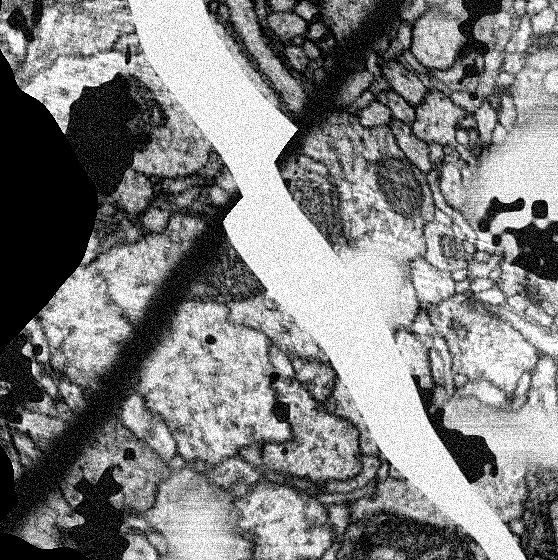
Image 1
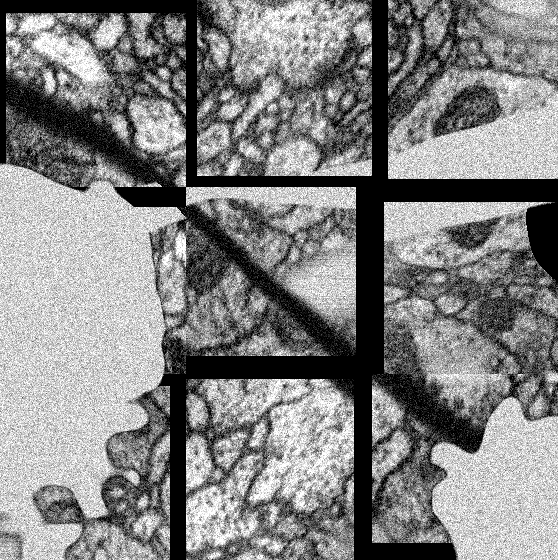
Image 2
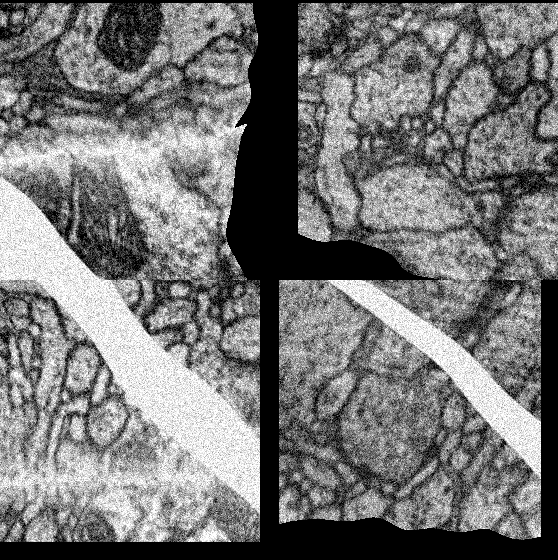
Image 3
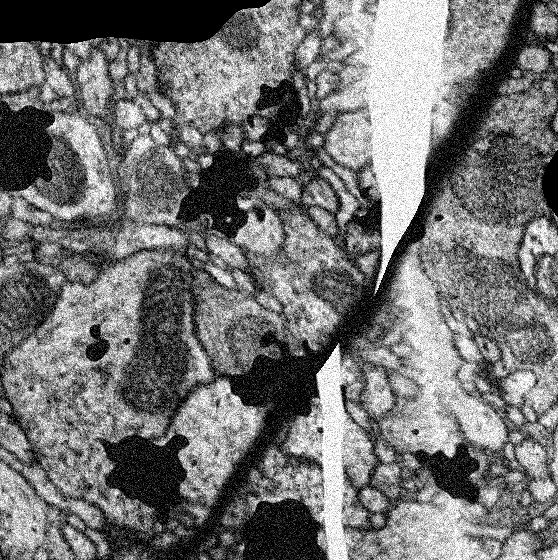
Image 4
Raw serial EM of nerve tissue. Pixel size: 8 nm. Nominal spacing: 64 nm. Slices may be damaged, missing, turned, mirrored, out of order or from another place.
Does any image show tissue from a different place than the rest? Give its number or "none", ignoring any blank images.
none

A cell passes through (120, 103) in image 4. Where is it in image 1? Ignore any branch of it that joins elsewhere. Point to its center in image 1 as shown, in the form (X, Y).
(284, 25)

